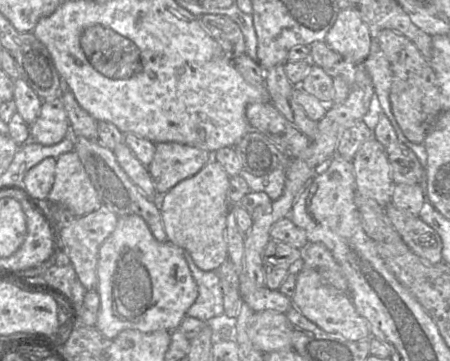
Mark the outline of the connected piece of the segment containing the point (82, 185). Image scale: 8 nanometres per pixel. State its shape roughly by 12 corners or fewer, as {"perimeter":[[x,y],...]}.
{"perimeter":[[78,153],[52,159],[48,199],[76,217],[101,199]]}

